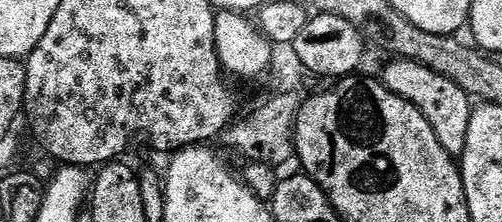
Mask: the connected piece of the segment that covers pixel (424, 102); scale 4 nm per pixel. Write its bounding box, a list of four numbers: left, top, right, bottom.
[381,58,473,157]

